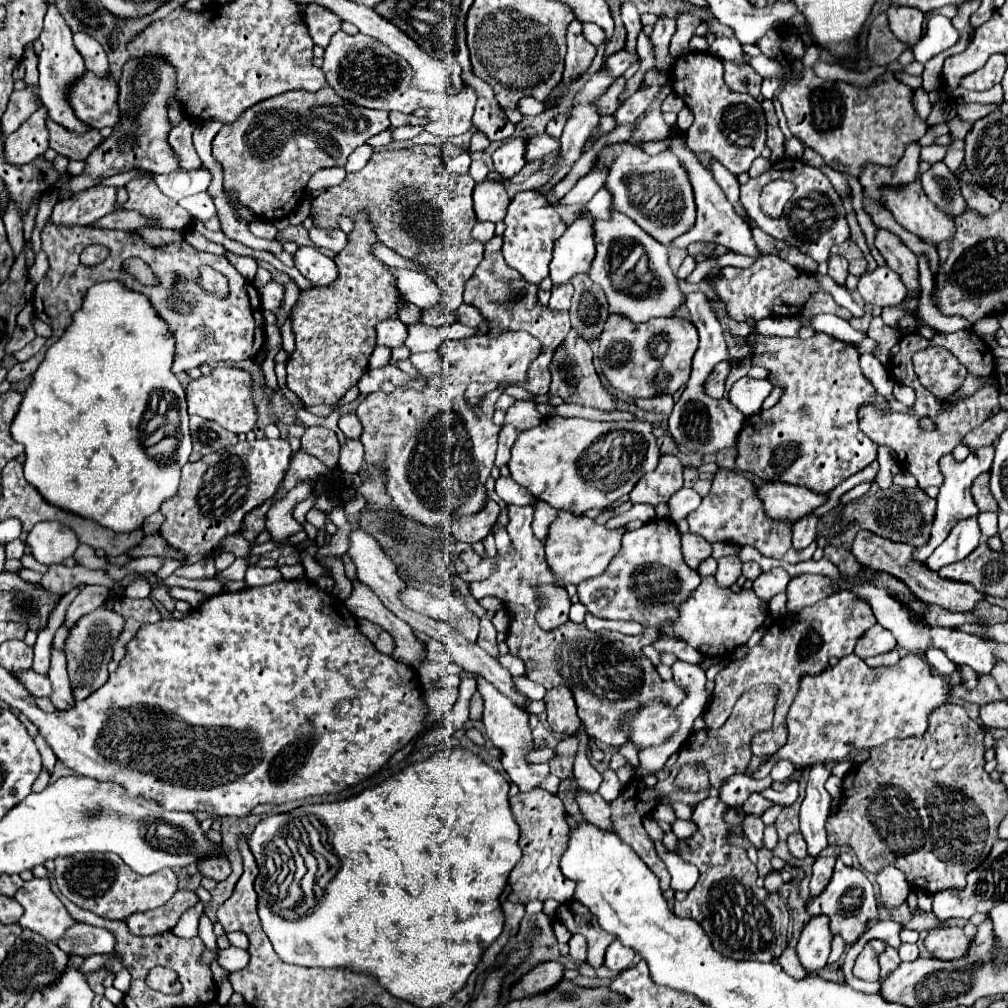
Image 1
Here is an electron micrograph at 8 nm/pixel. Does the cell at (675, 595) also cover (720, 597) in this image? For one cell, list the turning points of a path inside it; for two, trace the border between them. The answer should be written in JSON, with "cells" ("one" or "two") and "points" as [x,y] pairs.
{"cells":"two","points":[[661,630],[668,623],[676,622],[679,608],[691,596],[695,588],[699,586],[702,577]]}

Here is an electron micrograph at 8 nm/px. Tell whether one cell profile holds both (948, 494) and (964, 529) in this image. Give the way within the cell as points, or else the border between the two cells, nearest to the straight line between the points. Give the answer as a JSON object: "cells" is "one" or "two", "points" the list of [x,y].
{"cells":"two","points":[[924,563],[945,541],[945,538],[951,533],[953,526],[959,520],[971,517],[972,515],[978,515]]}

